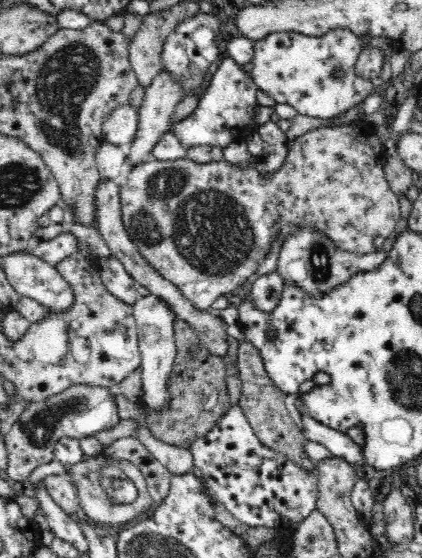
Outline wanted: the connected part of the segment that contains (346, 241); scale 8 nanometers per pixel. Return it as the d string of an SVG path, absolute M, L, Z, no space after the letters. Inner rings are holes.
M341 124L333 127L314 128L309 132L305 132L303 136L297 136L297 138L293 139L287 138L286 143L291 144L291 146L286 146L283 164L281 164L273 174L262 174L258 166L256 166L255 159L249 160L249 162L243 164L243 166L237 166L224 158L223 160L211 160L211 162L208 163L195 162L187 157L172 161L147 160L147 162L133 167L129 171L127 180L123 180L120 183L121 211L124 227L149 265L155 267L155 270L163 275L165 280L173 283L173 285L183 293L183 296L195 305L195 308L205 311L211 310L211 304L213 304L219 296L225 296L227 298L228 295L232 294L236 288L239 288L251 275L255 276L258 266L270 253L272 244L277 239L281 239L281 244L283 244L286 237L290 237L299 229L309 228L311 231L323 233L323 235L327 236L327 239L331 239L331 243L335 243L335 247L341 249L341 251L362 255L381 250L383 242L385 242L385 240L389 238L389 234L395 230L397 220L401 218L401 211L399 211L398 195L391 190L390 184L386 179L383 162L381 162L381 170L371 170L371 160L375 160L375 156L377 156L377 152L373 150L373 142L369 142L369 138L371 138L371 127L372 126L367 126L367 138L361 134L361 130L359 130L359 134L357 134L357 130L355 130L353 126Z

